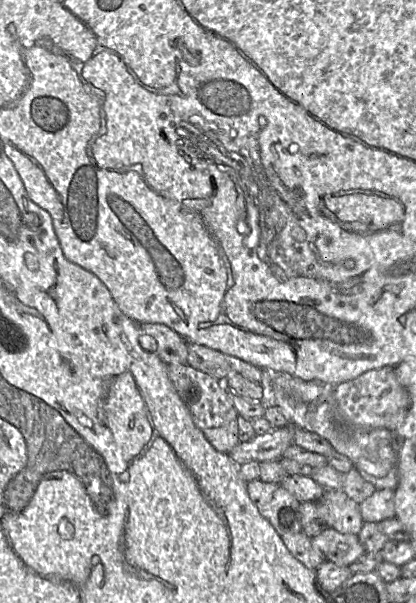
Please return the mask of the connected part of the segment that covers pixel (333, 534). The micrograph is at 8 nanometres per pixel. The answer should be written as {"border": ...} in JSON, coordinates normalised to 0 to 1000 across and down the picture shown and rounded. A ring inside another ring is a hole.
{"border":[[[798,876],[750,891],[750,904],[781,924],[813,939],[841,939],[877,917],[856,886],[825,886]]]}

